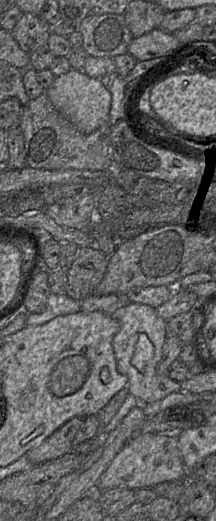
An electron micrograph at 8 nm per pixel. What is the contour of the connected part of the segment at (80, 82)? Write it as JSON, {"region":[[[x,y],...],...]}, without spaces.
{"region":[[[70,69],[56,76],[45,94],[54,108],[81,133],[90,134],[109,122],[111,93],[99,79],[88,76],[83,70]]]}

